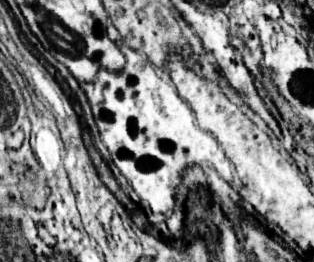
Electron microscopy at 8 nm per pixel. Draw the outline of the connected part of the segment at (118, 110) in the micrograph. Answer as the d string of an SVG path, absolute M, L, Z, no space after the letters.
M120 38L118 48L126 58L124 70L116 74L98 70L92 82L80 82L80 86L88 96L96 126L112 162L140 200L148 204L152 212L172 210L180 170L202 162L210 164L224 180L234 182L234 168L226 160L224 150L218 146L216 138L198 126L196 118L190 114L190 106L180 98L170 76L158 66L152 66L148 56L124 46Z

